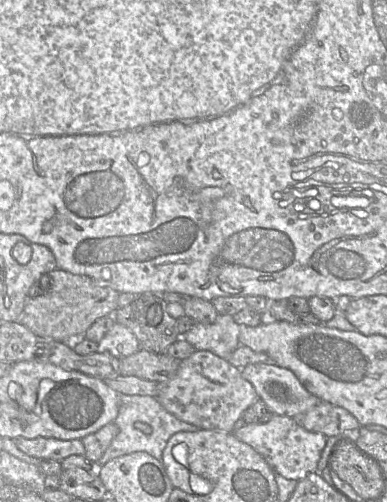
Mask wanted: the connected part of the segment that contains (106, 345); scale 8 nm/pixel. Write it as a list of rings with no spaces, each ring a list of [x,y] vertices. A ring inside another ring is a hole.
[[[115,322],[97,347],[99,353],[108,353],[118,359],[128,357],[139,350],[139,342],[134,333],[118,322]]]

